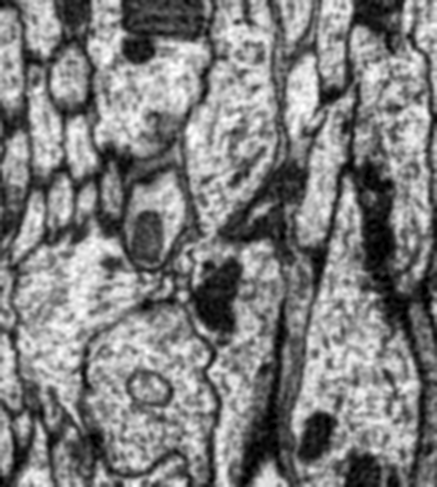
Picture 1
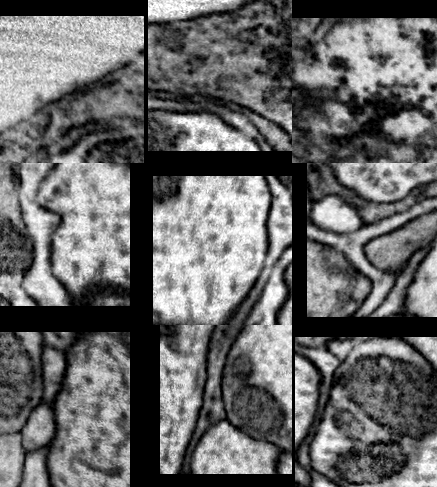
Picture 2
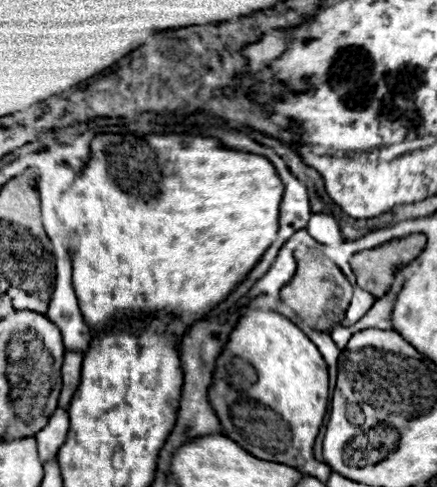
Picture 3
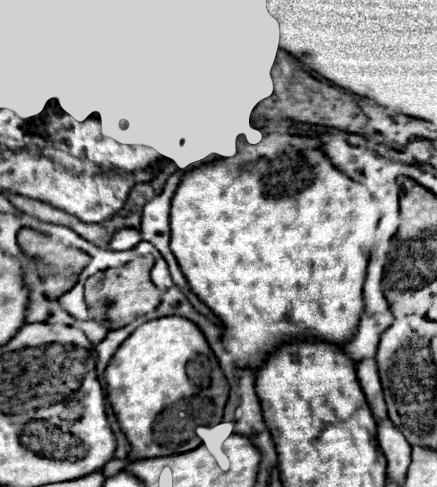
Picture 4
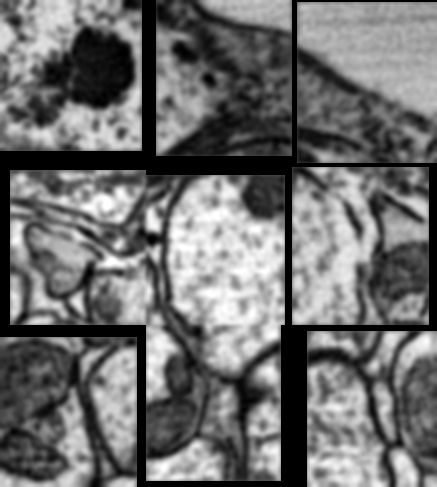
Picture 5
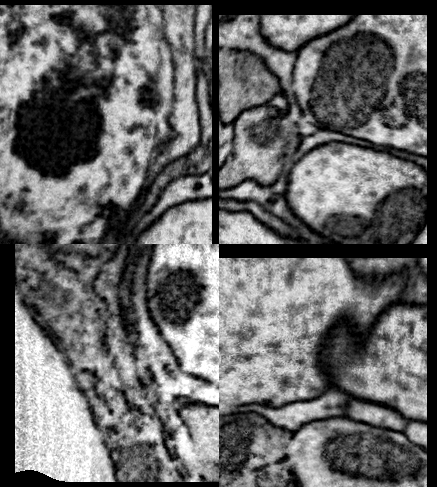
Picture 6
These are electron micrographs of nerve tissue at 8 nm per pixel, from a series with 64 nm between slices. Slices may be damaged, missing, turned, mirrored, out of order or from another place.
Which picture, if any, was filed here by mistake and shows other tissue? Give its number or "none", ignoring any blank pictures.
1

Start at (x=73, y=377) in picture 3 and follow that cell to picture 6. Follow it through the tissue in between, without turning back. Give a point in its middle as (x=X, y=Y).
(x=360, y=410)

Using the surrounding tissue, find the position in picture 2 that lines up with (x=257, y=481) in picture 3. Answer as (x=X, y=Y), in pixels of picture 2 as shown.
(x=251, y=464)

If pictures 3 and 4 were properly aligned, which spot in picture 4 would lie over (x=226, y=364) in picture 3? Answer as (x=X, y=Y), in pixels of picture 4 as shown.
(x=214, y=364)

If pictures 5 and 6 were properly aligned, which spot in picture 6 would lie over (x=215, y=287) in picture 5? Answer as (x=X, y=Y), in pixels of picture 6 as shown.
(x=236, y=266)

